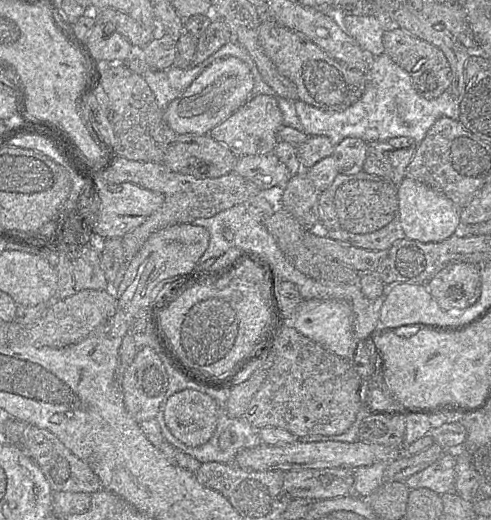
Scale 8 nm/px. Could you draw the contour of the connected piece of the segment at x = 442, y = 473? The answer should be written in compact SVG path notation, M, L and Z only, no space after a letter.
M444 452L440 458L426 469L413 474L405 484L409 490L428 488L439 495L455 491L456 457Z

